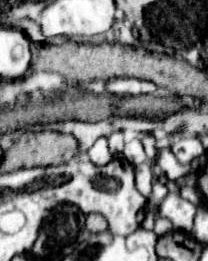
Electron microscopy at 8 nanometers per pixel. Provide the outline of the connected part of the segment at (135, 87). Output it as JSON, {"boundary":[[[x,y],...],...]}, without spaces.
{"boundary":[[[112,79],[108,81],[108,93],[112,95],[142,95],[142,93],[154,93],[158,85],[152,81],[142,79]]]}

